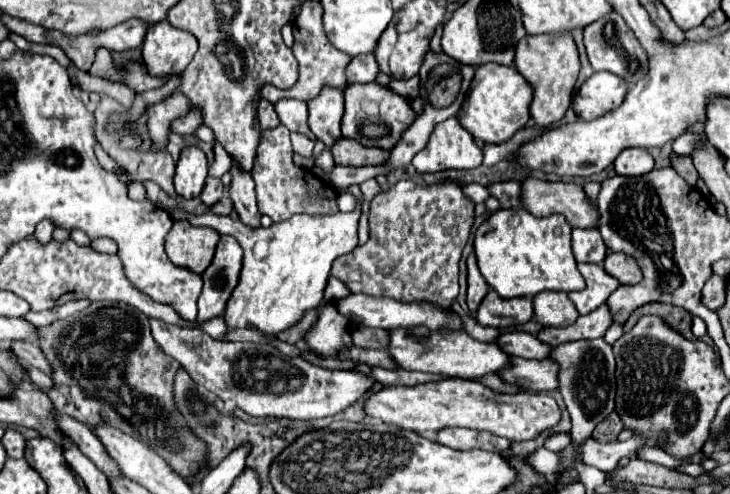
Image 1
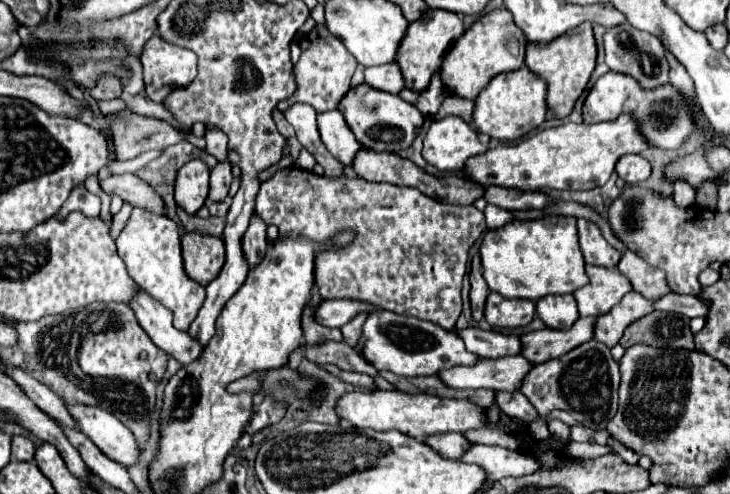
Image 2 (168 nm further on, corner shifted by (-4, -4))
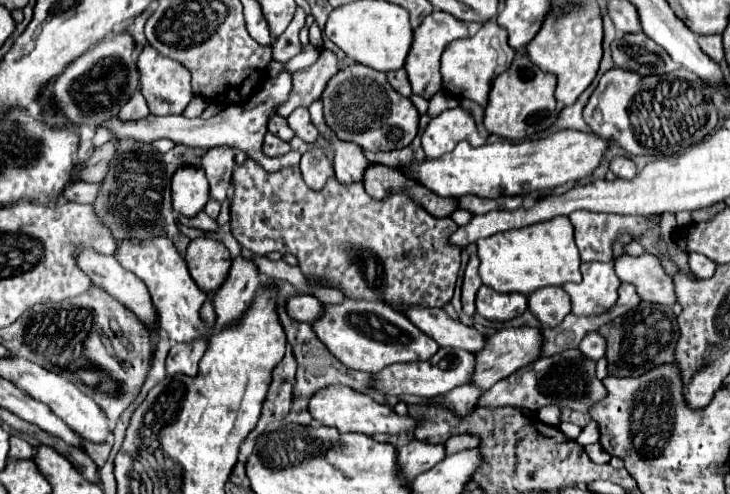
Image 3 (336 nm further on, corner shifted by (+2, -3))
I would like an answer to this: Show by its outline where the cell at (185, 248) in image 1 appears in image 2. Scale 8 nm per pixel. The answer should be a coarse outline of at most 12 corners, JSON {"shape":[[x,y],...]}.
{"shape":[[182,234],[186,274],[206,286],[224,264],[218,236]]}

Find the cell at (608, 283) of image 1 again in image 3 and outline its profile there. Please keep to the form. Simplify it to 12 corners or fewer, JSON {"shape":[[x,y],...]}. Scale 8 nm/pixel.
{"shape":[[582,263],[566,283],[574,315],[602,315],[618,299],[614,263]]}

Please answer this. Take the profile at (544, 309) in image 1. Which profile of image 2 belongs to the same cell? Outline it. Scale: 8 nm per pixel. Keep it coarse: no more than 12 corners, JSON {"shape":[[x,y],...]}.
{"shape":[[572,294],[540,298],[536,314],[548,328],[572,328]]}

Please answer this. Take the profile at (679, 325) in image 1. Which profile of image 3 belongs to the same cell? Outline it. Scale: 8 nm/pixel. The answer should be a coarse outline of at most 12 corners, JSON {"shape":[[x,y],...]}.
{"shape":[[642,301],[600,327],[608,375],[672,363],[672,307]]}

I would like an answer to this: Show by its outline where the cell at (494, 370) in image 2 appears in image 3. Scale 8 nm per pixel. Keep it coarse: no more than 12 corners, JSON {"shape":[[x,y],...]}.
{"shape":[[438,349],[428,361],[372,375],[382,395],[434,397],[464,385],[474,355]]}

